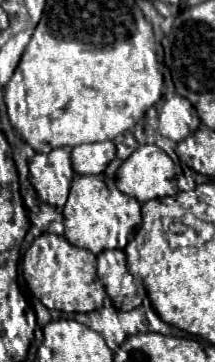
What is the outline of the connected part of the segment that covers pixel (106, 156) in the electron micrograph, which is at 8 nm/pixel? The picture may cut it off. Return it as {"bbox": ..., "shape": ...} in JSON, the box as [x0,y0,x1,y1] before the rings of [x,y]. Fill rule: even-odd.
{"bbox":[71,140,116,174],"shape":[[[111,140],[81,144],[71,152],[71,162],[77,174],[101,174],[116,157],[116,146]]]}

